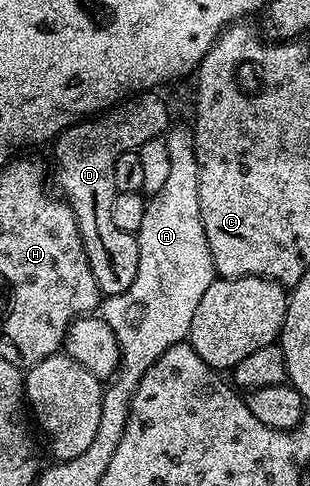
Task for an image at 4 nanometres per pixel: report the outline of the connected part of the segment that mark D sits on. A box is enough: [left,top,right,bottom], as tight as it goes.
[53,91,169,297]

